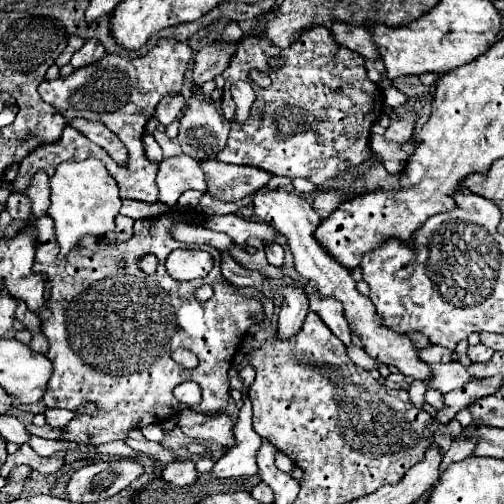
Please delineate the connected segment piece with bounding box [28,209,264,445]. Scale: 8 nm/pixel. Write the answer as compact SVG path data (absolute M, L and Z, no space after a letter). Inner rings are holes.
M172 209L160 217L154 219L140 219L134 225L134 237L124 241L124 243L110 243L106 239L96 239L86 235L66 257L58 257L60 249L58 243L54 241L54 229L50 215L42 217L32 217L28 223L36 227L36 259L32 271L38 275L46 277L46 303L50 307L44 307L44 311L38 311L36 315L40 317L40 329L44 337L50 343L50 349L46 357L52 361L54 371L48 381L48 387L44 391L44 403L46 407L56 407L56 409L70 409L74 411L74 419L62 427L62 441L70 443L88 443L88 445L102 445L108 441L118 441L126 439L130 429L136 427L146 427L150 423L162 423L178 411L184 409L180 401L176 401L172 389L184 381L194 381L202 389L202 401L200 405L194 407L198 413L214 415L220 413L228 399L230 399L230 379L228 379L228 369L232 365L232 357L240 343L246 339L248 329L254 325L252 315L262 313L262 303L258 299L248 299L238 295L230 285L224 285L224 277L220 273L220 255L216 249L202 245L200 249L208 251L214 259L212 271L204 279L194 279L194 281L176 281L172 277L166 277L166 267L164 261L166 257L178 249L178 241L170 237L170 227L178 221L192 221L200 223L200 213L196 211L180 211ZM144 255L156 255L158 257L158 269L152 277L134 279L134 263L144 257ZM118 261L124 261L126 267L120 269ZM202 285L212 285L214 295L200 303L195 298L194 292ZM178 347L190 349L198 359L200 365L196 369L184 369L180 367L170 355ZM86 403L96 405L96 413L80 413L80 407Z

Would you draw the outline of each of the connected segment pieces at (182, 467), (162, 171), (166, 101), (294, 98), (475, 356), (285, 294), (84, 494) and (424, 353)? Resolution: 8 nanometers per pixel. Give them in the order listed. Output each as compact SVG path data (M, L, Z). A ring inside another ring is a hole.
M180 461L180 463L170 463L166 465L162 477L168 481L168 483L174 483L178 487L186 487L186 485L192 485L196 481L196 467L192 461Z
M186 153L162 159L156 183L160 189L160 201L168 207L174 207L178 197L188 189L198 189L202 193L208 191L200 165Z
M176 93L176 95L166 95L164 99L160 99L154 117L156 117L162 125L170 125L170 123L180 115L180 111L184 109L184 105L186 105L186 101L184 101L184 97L182 97L180 93Z
M326 27L302 31L298 41L286 49L272 47L266 37L246 37L238 43L238 51L222 77L226 79L222 111L230 123L230 135L226 149L216 155L218 161L252 165L270 175L292 179L308 177L314 185L322 187L326 181L370 159L368 135L372 123L382 113L384 97L378 85L368 79L364 57L338 45ZM272 51L282 55L286 63L282 69L268 73L266 55L272 55ZM252 69L268 73L272 85L260 89L250 79ZM240 79L252 83L256 93L250 117L244 123L234 121L236 105L230 95L230 85Z
M480 343L474 345L474 347L468 347L468 357L472 361L488 361L492 355L494 355L494 351L484 347L484 345L480 345Z
M282 285L280 293L282 307L278 313L278 335L280 339L288 339L296 335L304 323L304 315L308 313L308 297L300 285Z
M112 459L88 463L72 475L66 493L70 501L98 503L126 489L142 473L142 459Z
M428 345L428 347L418 351L418 357L426 363L448 363L450 355L452 355L452 351L444 349L440 345Z

